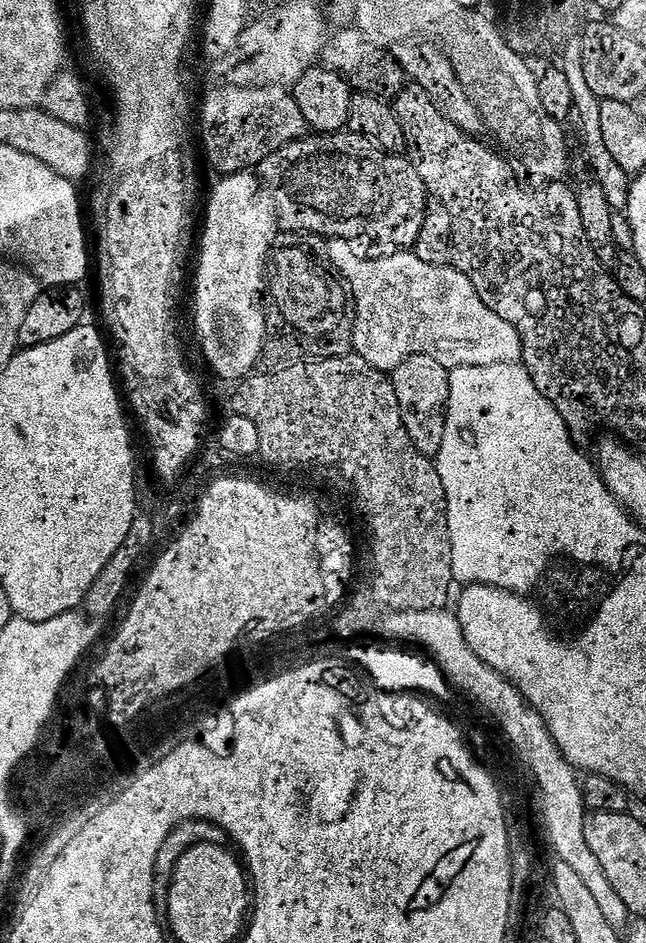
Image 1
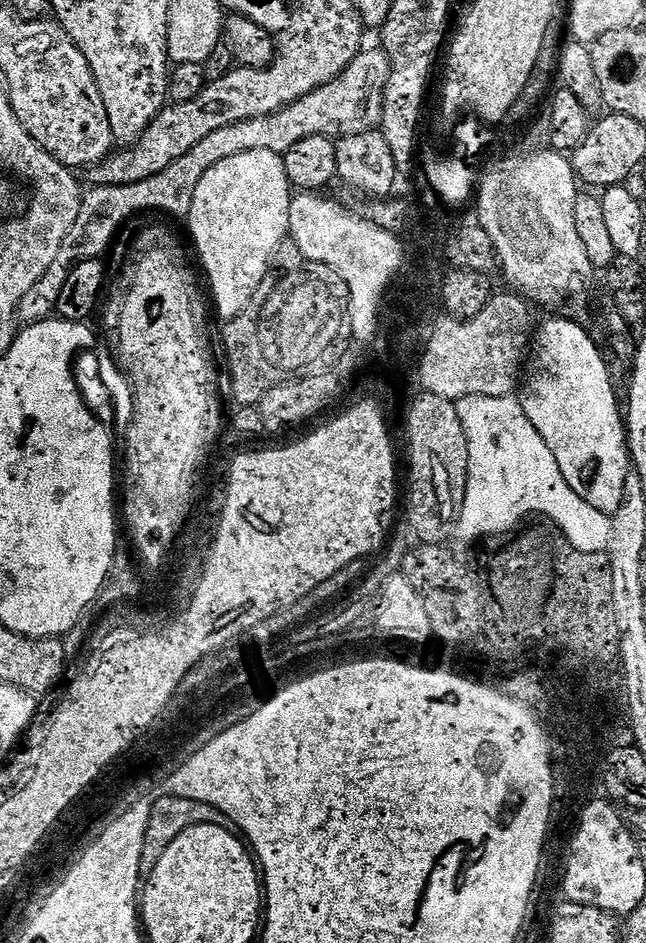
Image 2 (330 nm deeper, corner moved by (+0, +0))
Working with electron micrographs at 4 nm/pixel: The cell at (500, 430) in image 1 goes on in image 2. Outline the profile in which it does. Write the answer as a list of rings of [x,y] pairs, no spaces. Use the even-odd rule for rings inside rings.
[[[468,395],[455,405],[462,428],[469,432],[472,454],[471,485],[461,528],[464,536],[498,532],[508,528],[528,509],[547,509],[558,514],[556,520],[568,528],[568,536],[580,548],[599,549],[610,545],[611,515],[594,510],[590,502],[574,494],[558,462],[554,462],[550,446],[534,429],[517,397]]]

